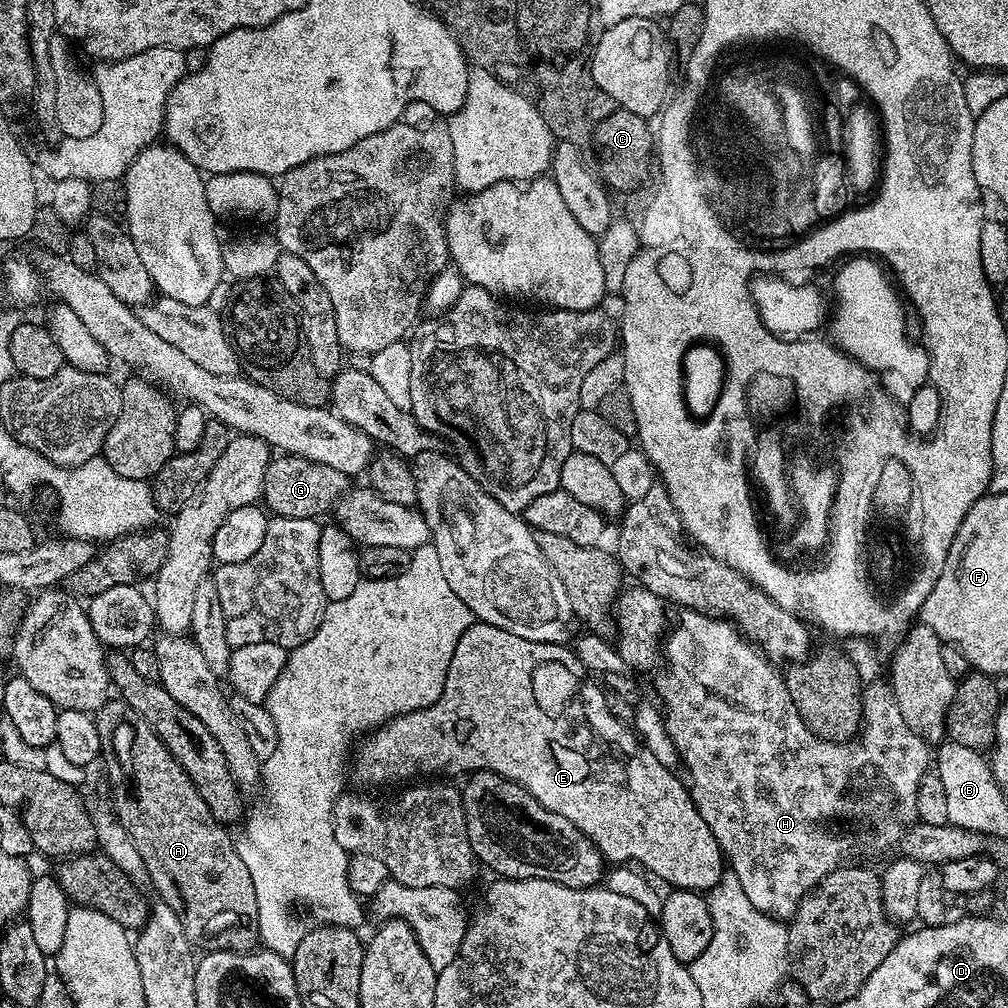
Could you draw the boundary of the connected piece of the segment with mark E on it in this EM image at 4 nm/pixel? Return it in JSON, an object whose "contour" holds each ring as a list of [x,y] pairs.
{"contour":[[[474,622],[464,631],[462,638],[458,638],[458,646],[454,646],[454,654],[450,658],[450,666],[446,670],[446,686],[442,686],[442,694],[438,698],[438,702],[434,702],[422,710],[407,712],[404,716],[395,716],[393,720],[387,720],[379,728],[371,729],[359,741],[354,752],[356,776],[364,784],[396,784],[395,786],[400,786],[405,782],[415,781],[419,777],[416,776],[419,772],[433,772],[436,775],[433,777],[436,778],[456,778],[452,776],[461,775],[460,777],[463,777],[465,774],[474,772],[493,772],[506,777],[507,780],[513,780],[516,784],[521,784],[539,804],[546,806],[546,810],[554,810],[554,814],[562,814],[562,818],[570,818],[570,822],[574,822],[574,826],[578,826],[578,830],[582,830],[582,834],[586,834],[590,838],[590,842],[594,842],[596,849],[604,855],[605,861],[612,863],[613,860],[616,864],[628,864],[633,860],[634,863],[641,864],[646,871],[653,872],[658,879],[672,884],[668,886],[673,889],[707,893],[726,874],[726,857],[720,850],[719,842],[714,838],[710,826],[706,826],[685,781],[681,777],[680,781],[675,776],[677,773],[673,769],[658,762],[629,725],[618,722],[618,718],[614,718],[614,714],[610,714],[604,697],[605,689],[601,685],[599,688],[591,679],[595,680],[584,667],[584,663],[576,657],[576,653],[571,647],[564,644],[530,642],[526,638],[518,638],[518,634],[510,634],[498,626]]]}

